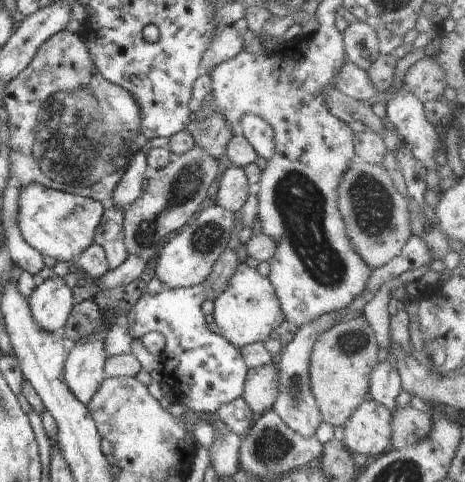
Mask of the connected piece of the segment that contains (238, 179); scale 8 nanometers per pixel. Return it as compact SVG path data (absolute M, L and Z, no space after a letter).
M232 164L220 173L219 184L212 190L215 204L230 210L239 211L248 200L249 193L253 190L241 166Z

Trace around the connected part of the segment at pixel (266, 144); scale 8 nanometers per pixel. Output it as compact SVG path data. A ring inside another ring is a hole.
M244 114L240 118L237 133L241 134L252 145L256 154L264 158L266 162L274 156L275 142L274 131L270 123L256 114Z

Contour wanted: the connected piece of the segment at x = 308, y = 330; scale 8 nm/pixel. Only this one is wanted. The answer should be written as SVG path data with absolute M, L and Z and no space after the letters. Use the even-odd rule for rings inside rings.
M334 310L334 312L328 312L328 314L322 314L316 320L308 322L304 326L298 326L297 331L293 333L293 339L276 358L279 385L278 394L272 409L302 438L314 438L318 426L323 422L322 413L318 408L318 404L316 404L316 399L312 394L310 386L309 360L311 350L320 332L326 332L331 326L348 318L348 316L344 317L342 311Z

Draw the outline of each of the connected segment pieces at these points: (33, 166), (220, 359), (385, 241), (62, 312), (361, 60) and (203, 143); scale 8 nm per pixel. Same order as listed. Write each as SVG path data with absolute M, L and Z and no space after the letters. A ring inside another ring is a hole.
M62 30L58 34L51 36L38 48L38 52L34 55L32 62L26 66L24 72L20 72L14 80L10 80L6 86L4 86L4 108L8 113L8 132L10 134L10 140L8 140L8 146L10 148L10 176L16 178L16 184L19 187L28 186L28 184L40 184L46 188L54 189L66 194L73 194L81 197L88 197L98 202L101 202L105 207L112 205L112 196L114 189L118 186L118 182L122 178L122 175L132 158L136 156L136 152L140 152L141 145L145 142L142 130L140 130L141 118L139 106L134 102L134 98L121 86L118 86L109 80L106 80L98 72L92 58L90 58L90 52L84 44L83 37L80 33L73 33L70 31Z
M196 285L188 288L176 288L176 290L164 288L159 294L144 293L130 309L124 323L128 326L128 332L132 338L141 338L152 330L164 334L166 346L163 350L164 354L162 353L164 360L161 360L161 363L163 364L163 374L166 377L163 380L173 390L172 396L180 398L183 404L193 411L214 413L220 406L243 396L249 368L240 354L240 349L236 348L234 344L230 344L224 336L216 334L208 328L209 324L206 323L205 315L200 309L202 302L206 300L204 292L206 290L203 285Z
M357 156L350 162L350 168L344 172L336 194L339 212L346 224L346 232L354 252L370 269L392 262L401 253L412 231L406 198L394 187L386 168L364 162Z
M54 275L39 284L28 297L36 324L46 332L61 333L75 305L72 289L63 277Z
M358 21L350 23L344 32L341 32L345 60L356 64L358 68L368 72L374 61L380 58L379 40L376 30L368 24Z
M210 114L204 120L190 121L186 130L194 138L195 144L217 161L226 154L228 142L235 135L232 126L228 124L228 120L224 120L222 114Z

